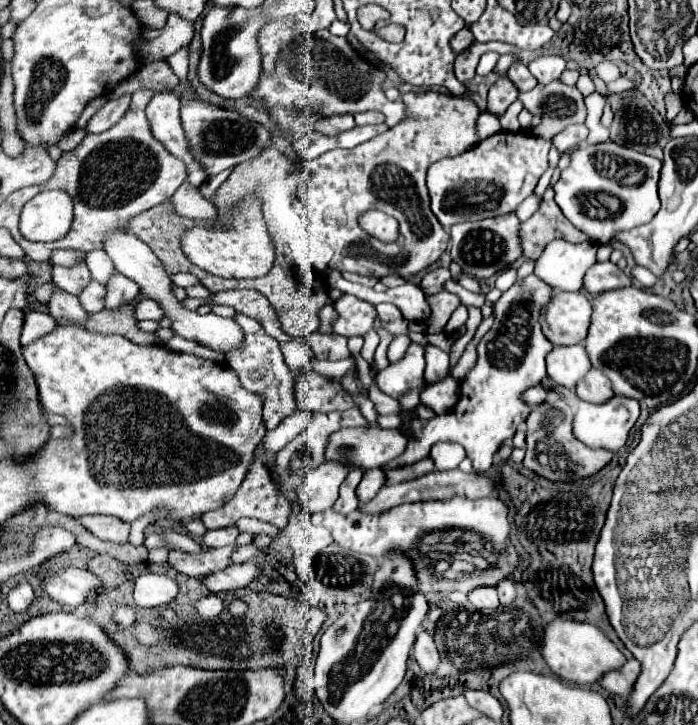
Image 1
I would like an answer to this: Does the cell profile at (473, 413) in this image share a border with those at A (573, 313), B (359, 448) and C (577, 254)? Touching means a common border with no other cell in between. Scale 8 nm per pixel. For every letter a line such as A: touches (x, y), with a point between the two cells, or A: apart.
A: touches (541, 321)
B: touches (405, 447)
C: touches (544, 280)

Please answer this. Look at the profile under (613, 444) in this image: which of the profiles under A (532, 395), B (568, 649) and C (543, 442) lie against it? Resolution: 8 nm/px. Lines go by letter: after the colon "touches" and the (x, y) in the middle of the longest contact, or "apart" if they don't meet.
A: apart
B: apart
C: touches (584, 442)

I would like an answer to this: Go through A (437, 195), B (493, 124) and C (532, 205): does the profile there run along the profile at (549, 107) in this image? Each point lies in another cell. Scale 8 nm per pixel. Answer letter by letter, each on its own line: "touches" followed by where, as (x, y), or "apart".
A: touches (539, 137)
B: apart
C: apart

